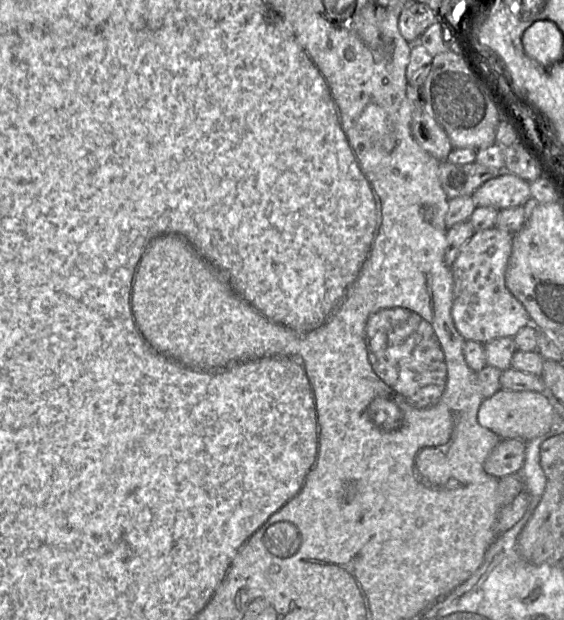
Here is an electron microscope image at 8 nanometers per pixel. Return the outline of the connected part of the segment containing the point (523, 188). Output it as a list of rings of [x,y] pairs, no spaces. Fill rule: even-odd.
[[[501,172],[487,180],[471,197],[476,206],[497,210],[533,203],[529,183],[511,172]]]

